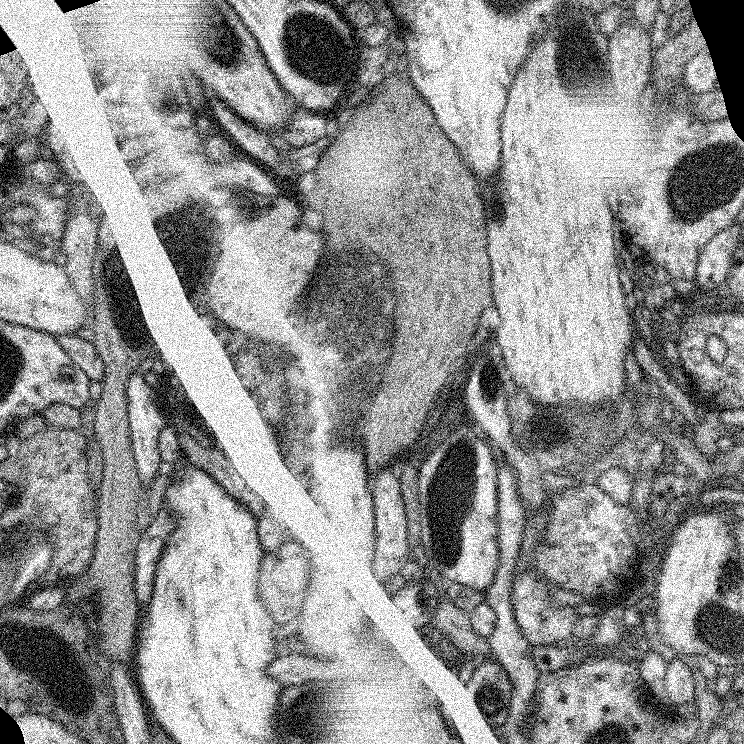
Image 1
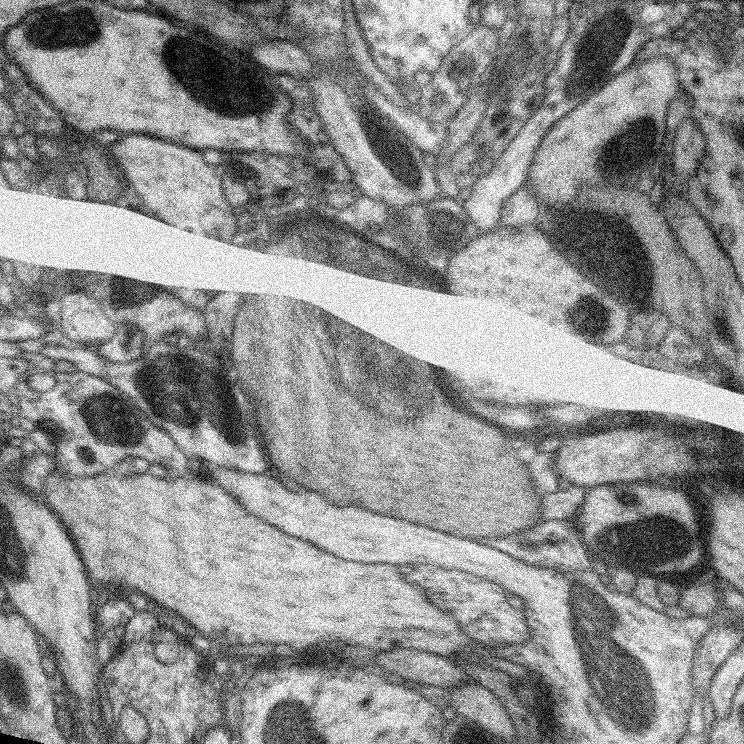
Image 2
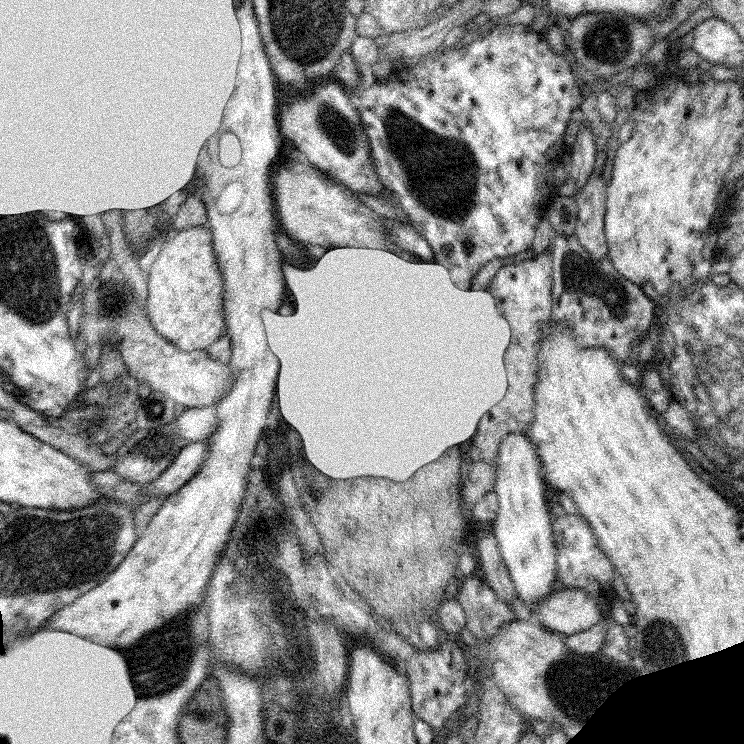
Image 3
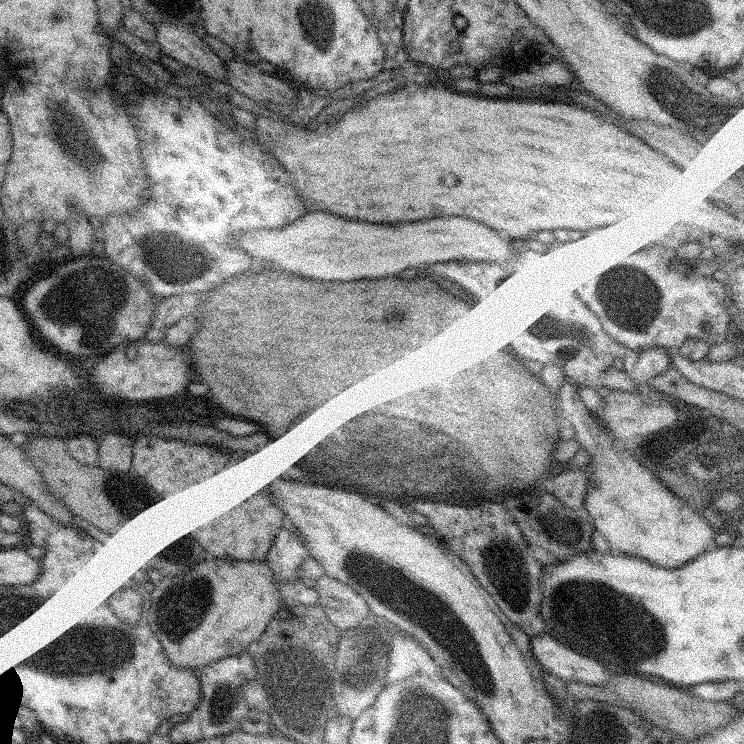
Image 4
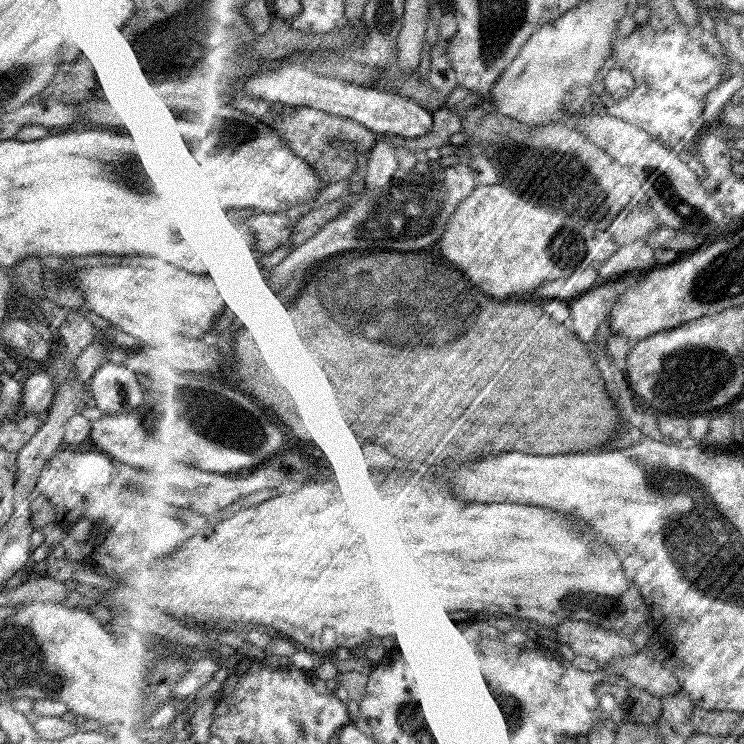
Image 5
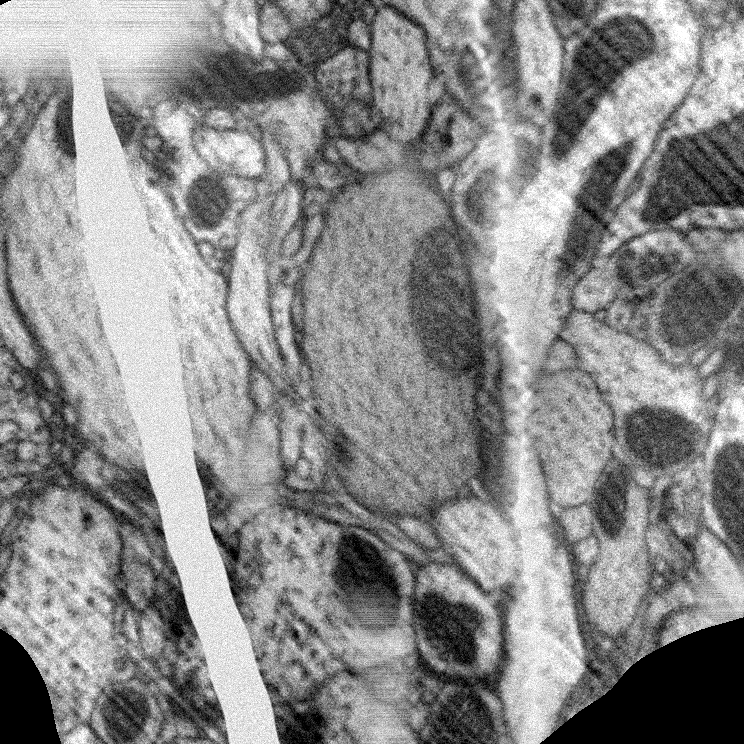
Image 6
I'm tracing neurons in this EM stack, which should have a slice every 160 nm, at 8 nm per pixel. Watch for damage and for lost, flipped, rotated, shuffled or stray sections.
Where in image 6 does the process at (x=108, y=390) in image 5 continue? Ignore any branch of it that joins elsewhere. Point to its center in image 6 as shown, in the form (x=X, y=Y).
(x=235, y=152)

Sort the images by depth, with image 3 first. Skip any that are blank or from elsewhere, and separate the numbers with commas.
3, 6, 4, 2, 5, 1

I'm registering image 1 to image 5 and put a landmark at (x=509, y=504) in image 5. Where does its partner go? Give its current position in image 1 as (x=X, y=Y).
(x=508, y=184)

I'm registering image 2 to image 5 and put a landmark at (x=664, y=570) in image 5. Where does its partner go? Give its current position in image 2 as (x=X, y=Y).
(x=567, y=672)

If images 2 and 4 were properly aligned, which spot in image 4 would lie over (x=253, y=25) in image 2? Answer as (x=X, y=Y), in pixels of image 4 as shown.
(x=567, y=688)

